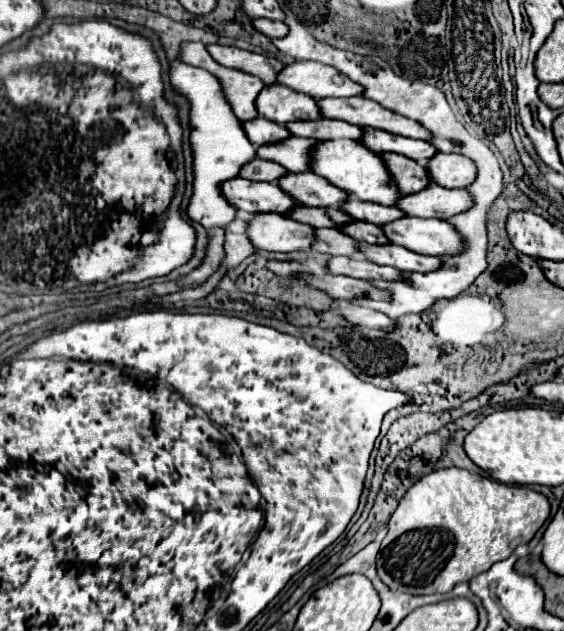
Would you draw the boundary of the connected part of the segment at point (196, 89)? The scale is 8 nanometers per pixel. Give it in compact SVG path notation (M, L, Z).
M180 60L170 62L170 84L176 94L184 94L190 102L190 148L192 148L192 196L186 208L190 220L202 224L204 228L224 226L234 220L236 210L220 194L220 182L238 176L238 170L256 156L256 148L246 138L242 124L234 118L232 108L222 96L222 86L218 78L210 72L184 64Z

